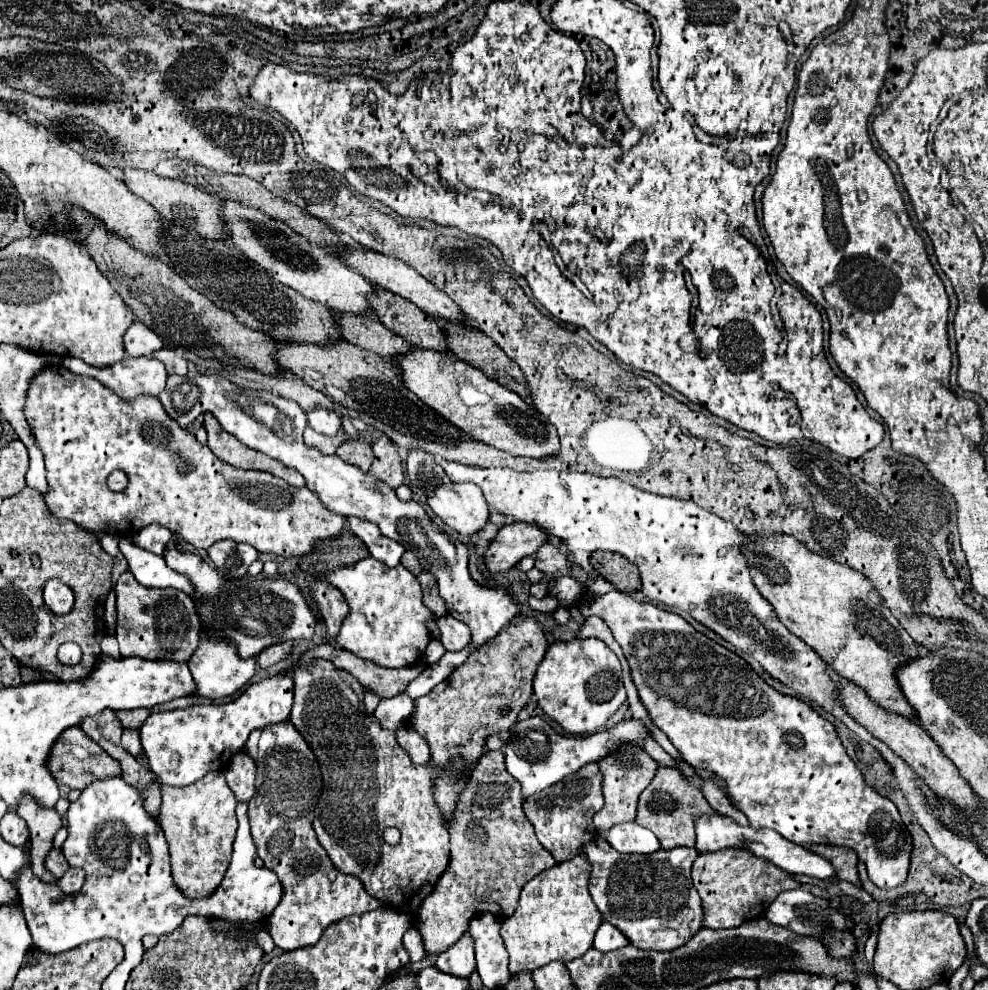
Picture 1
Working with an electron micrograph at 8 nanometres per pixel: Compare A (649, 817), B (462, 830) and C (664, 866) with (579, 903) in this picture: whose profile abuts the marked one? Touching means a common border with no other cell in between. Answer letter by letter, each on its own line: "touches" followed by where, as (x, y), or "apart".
A: apart
B: touches (523, 886)
C: touches (588, 886)

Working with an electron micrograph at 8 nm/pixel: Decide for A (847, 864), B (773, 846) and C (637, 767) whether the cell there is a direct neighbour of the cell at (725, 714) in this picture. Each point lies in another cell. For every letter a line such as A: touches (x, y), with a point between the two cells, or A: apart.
A: touches (833, 845)
B: touches (779, 833)
C: apart

